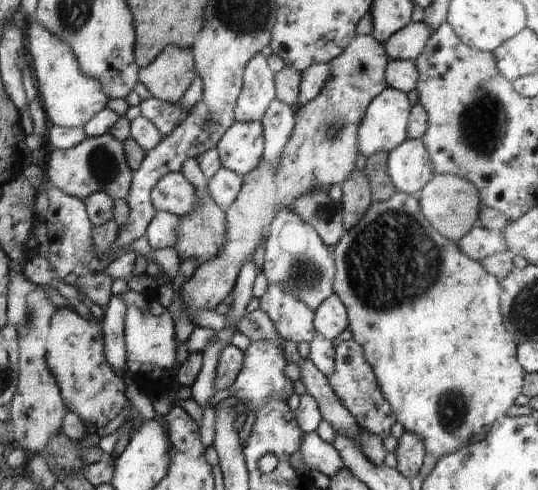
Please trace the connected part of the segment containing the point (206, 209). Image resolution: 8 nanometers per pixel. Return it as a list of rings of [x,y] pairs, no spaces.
[[[191,158],[180,171],[198,189],[198,203],[196,209],[188,216],[180,219],[180,229],[178,231],[178,243],[175,249],[178,251],[179,258],[197,258],[200,265],[217,257],[226,245],[227,227],[225,211],[221,209],[211,197],[208,189],[209,181],[204,175],[201,164],[197,159]]]

